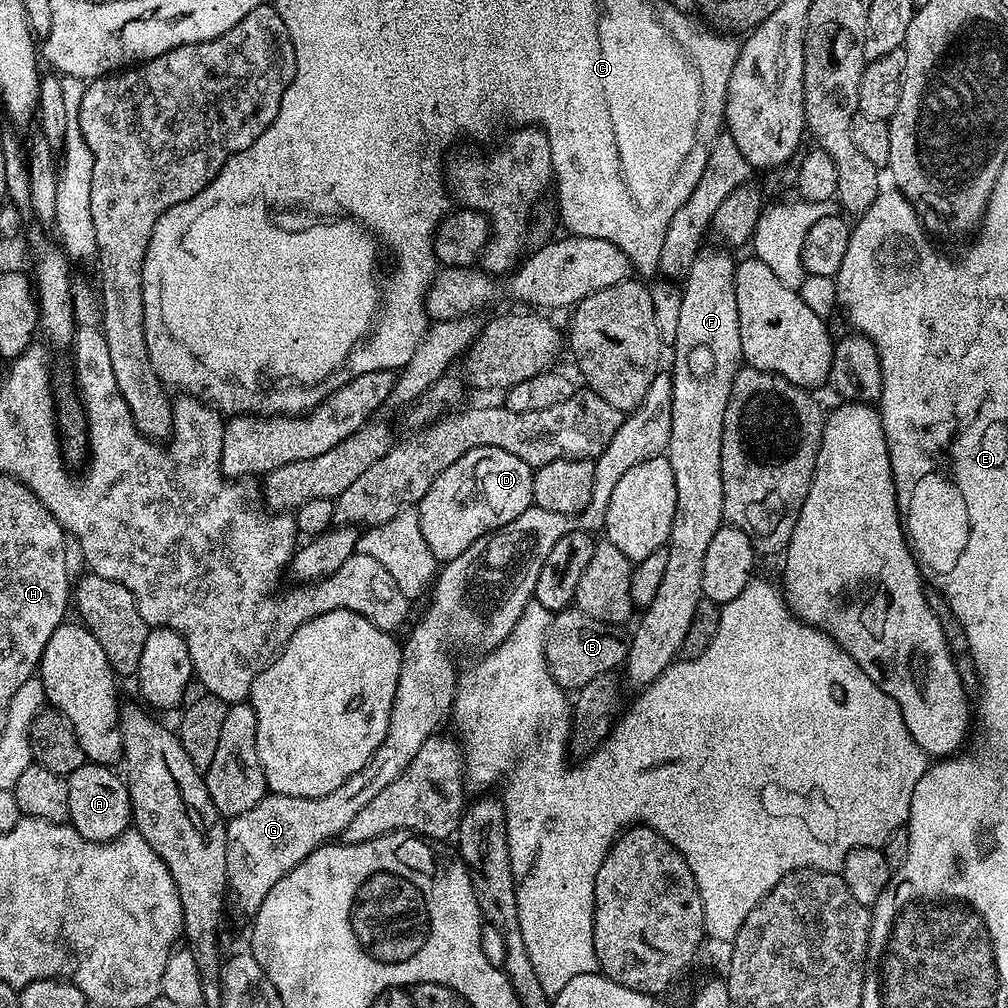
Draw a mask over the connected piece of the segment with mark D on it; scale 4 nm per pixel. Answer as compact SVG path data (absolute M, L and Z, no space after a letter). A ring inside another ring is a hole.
M482 446L462 454L454 466L446 466L420 499L418 511L426 546L437 562L458 558L478 538L514 522L532 503L533 469L522 458L494 446Z

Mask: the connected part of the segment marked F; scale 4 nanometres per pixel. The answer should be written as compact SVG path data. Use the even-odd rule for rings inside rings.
M701 251L697 255L696 260L690 266L688 275L682 281L682 291L680 292L681 308L678 310L678 330L674 351L672 356L672 368L670 367L670 375L672 377L672 421L670 422L670 442L668 443L667 457L670 466L674 470L674 486L676 487L676 509L674 510L674 522L672 529L668 535L666 554L666 570L662 577L662 587L658 589L658 595L655 596L654 602L650 602L650 606L643 613L644 616L640 621L637 619L636 633L630 636L628 645L628 659L626 661L626 669L628 668L628 680L632 684L640 684L639 686L647 686L653 684L663 672L674 663L681 655L680 647L682 642L686 642L686 633L690 630L690 622L694 618L694 610L698 610L698 602L704 599L704 591L702 590L702 562L706 562L706 546L710 546L710 538L714 538L714 534L725 523L724 518L724 495L722 494L722 430L724 429L724 415L726 414L726 406L730 402L730 390L734 386L734 378L739 374L744 355L742 354L742 338L740 337L740 327L738 326L738 298L734 294L734 274L736 273L737 261L732 260L733 253L728 252L707 252Z

